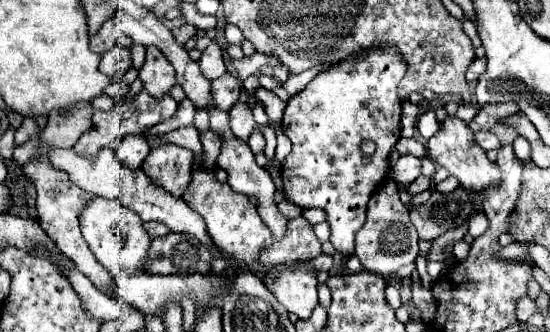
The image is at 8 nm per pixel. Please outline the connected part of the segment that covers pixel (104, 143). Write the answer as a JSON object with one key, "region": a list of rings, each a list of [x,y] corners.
{"region":[[[142,91],[136,95],[136,99],[132,103],[116,103],[116,107],[112,111],[96,109],[92,115],[92,127],[78,139],[78,143],[72,149],[76,149],[76,153],[80,153],[80,157],[96,157],[96,153],[102,147],[108,147],[116,153],[116,149],[120,147],[120,141],[124,137],[144,135],[146,129],[170,119],[174,113],[176,113],[176,101],[170,95],[166,95],[164,99],[154,99],[146,91]]]}

